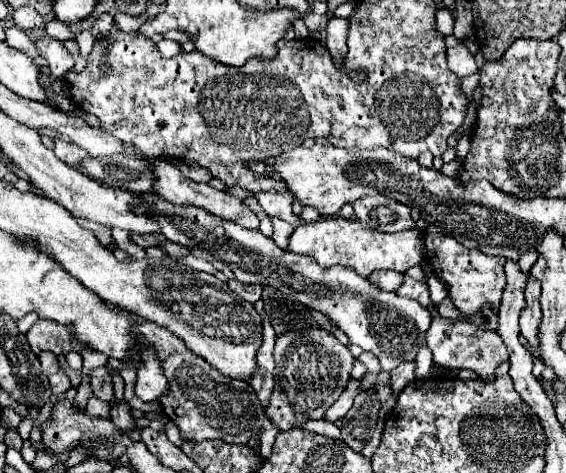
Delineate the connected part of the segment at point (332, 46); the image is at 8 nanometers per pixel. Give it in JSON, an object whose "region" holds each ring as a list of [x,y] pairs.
{"region":[[[331,18],[327,24],[327,50],[335,66],[343,68],[343,60],[347,54],[347,20],[345,18]]]}

